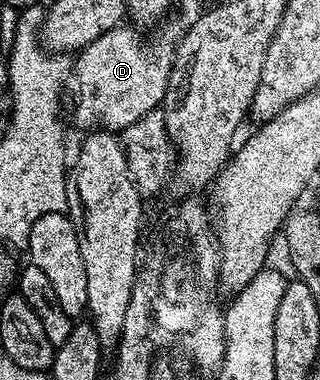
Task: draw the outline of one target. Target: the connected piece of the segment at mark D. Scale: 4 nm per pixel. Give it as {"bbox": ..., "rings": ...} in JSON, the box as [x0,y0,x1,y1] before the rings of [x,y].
{"bbox":[73,24,176,132],"rings":[[[131,24],[115,26],[105,36],[97,36],[93,44],[78,51],[73,62],[73,82],[79,87],[75,90],[75,122],[87,128],[102,127],[108,132],[122,132],[129,124],[137,124],[141,116],[160,109],[167,85],[171,79],[171,62],[175,58],[176,35],[159,34],[152,42],[146,42],[140,31]]]}

